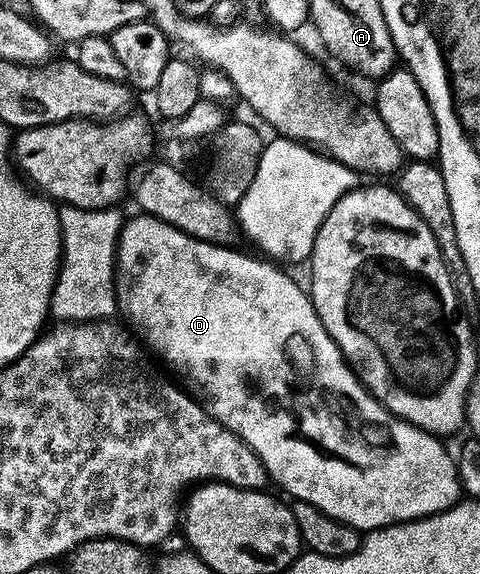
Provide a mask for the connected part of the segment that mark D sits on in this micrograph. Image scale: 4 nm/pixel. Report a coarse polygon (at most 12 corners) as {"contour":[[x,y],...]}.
{"contour":[[148,215],[117,308],[293,501],[462,500],[265,259]]}

